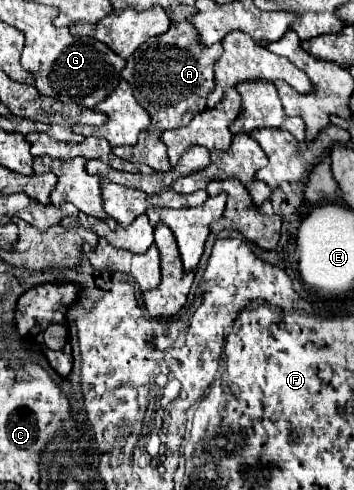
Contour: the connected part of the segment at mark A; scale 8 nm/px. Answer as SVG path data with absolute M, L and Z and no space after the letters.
M170 19L170 21L172 21L170 29L166 33L154 37L152 41L142 43L136 49L136 53L126 59L126 67L122 69L122 77L130 83L136 101L150 113L152 123L144 131L144 135L138 137L136 145L132 145L132 147L124 145L124 147L114 147L112 149L114 155L118 155L120 159L126 159L126 161L132 161L132 163L146 163L154 171L168 171L172 167L168 163L166 149L164 149L164 143L160 141L160 135L166 129L176 129L176 127L188 125L194 119L196 113L202 113L206 109L206 97L214 89L214 63L222 55L222 45L220 43L214 43L210 47L202 45L200 37L198 37L198 31L186 19Z

